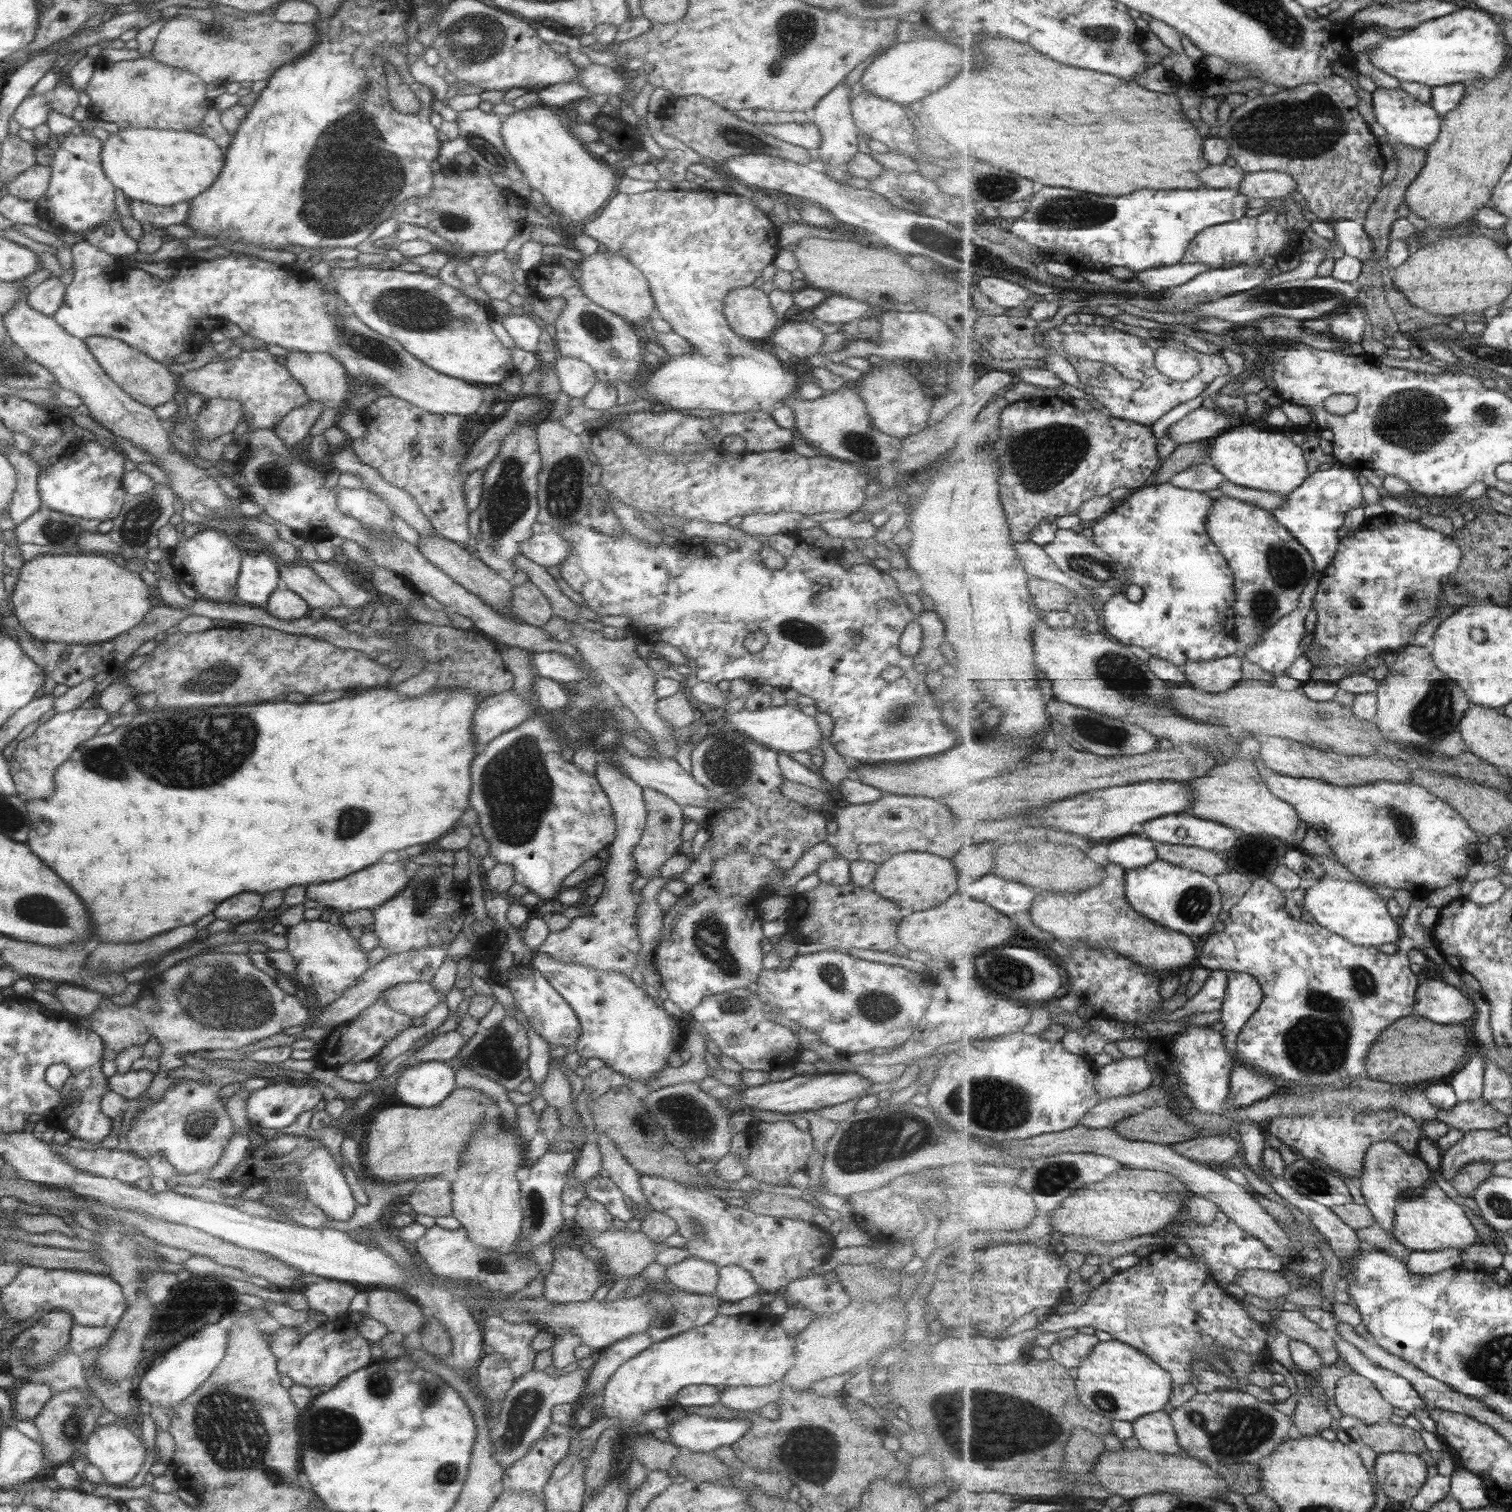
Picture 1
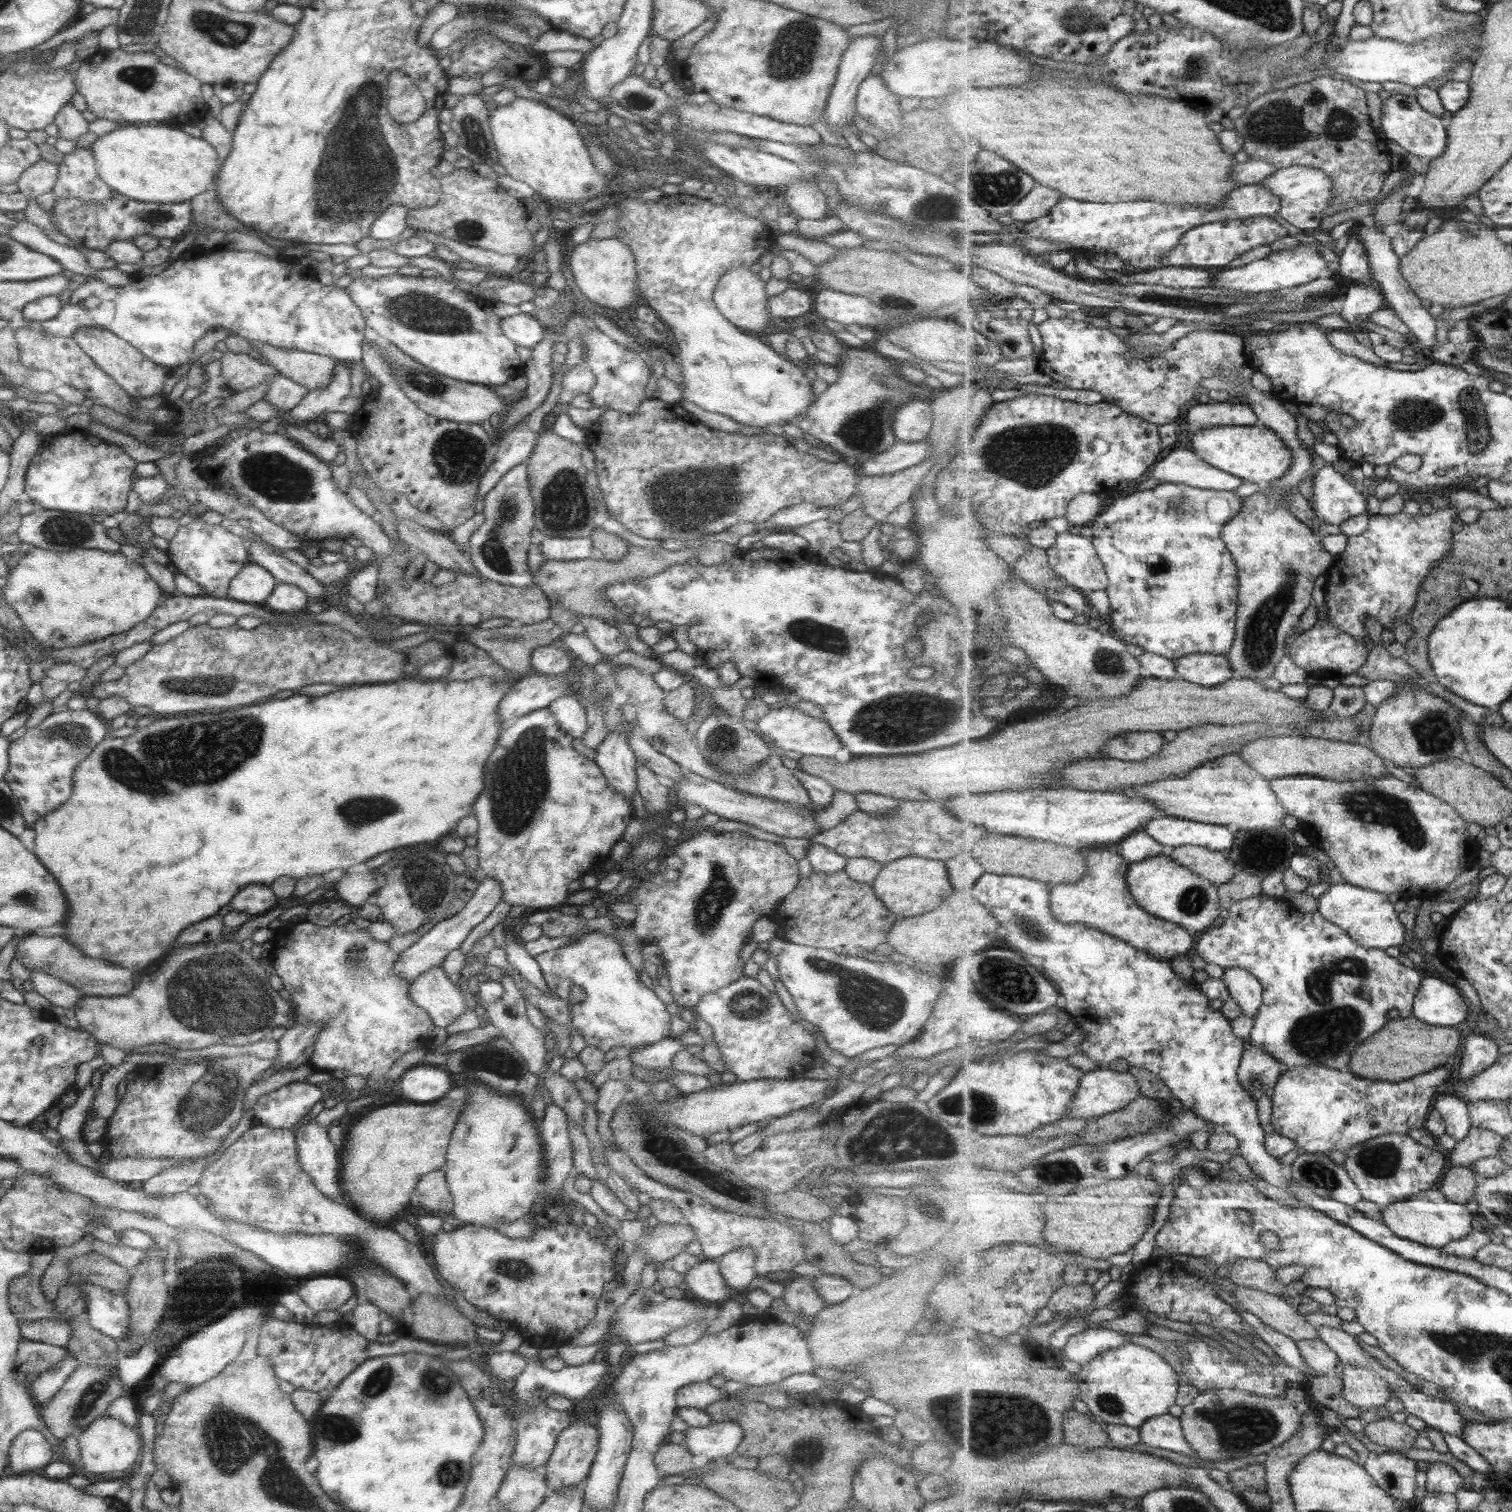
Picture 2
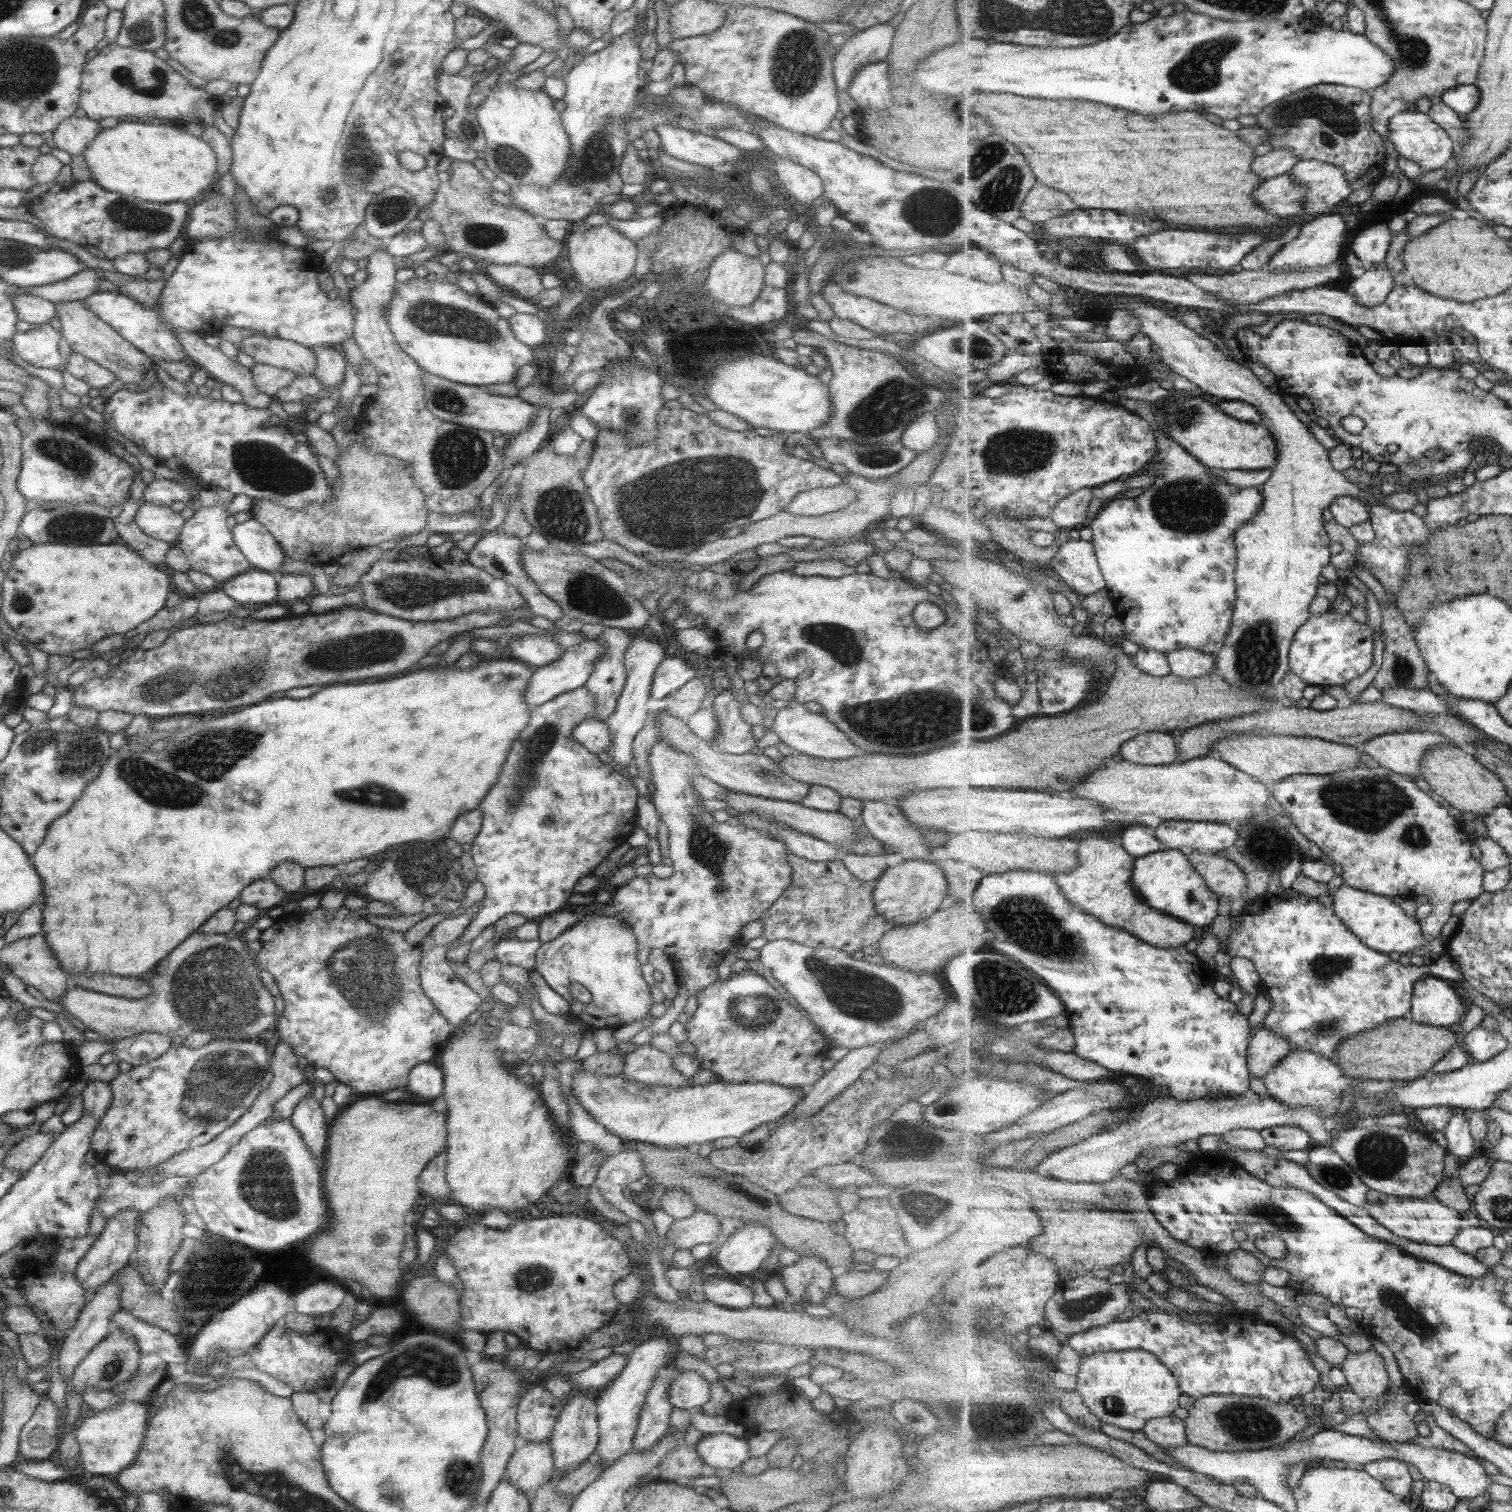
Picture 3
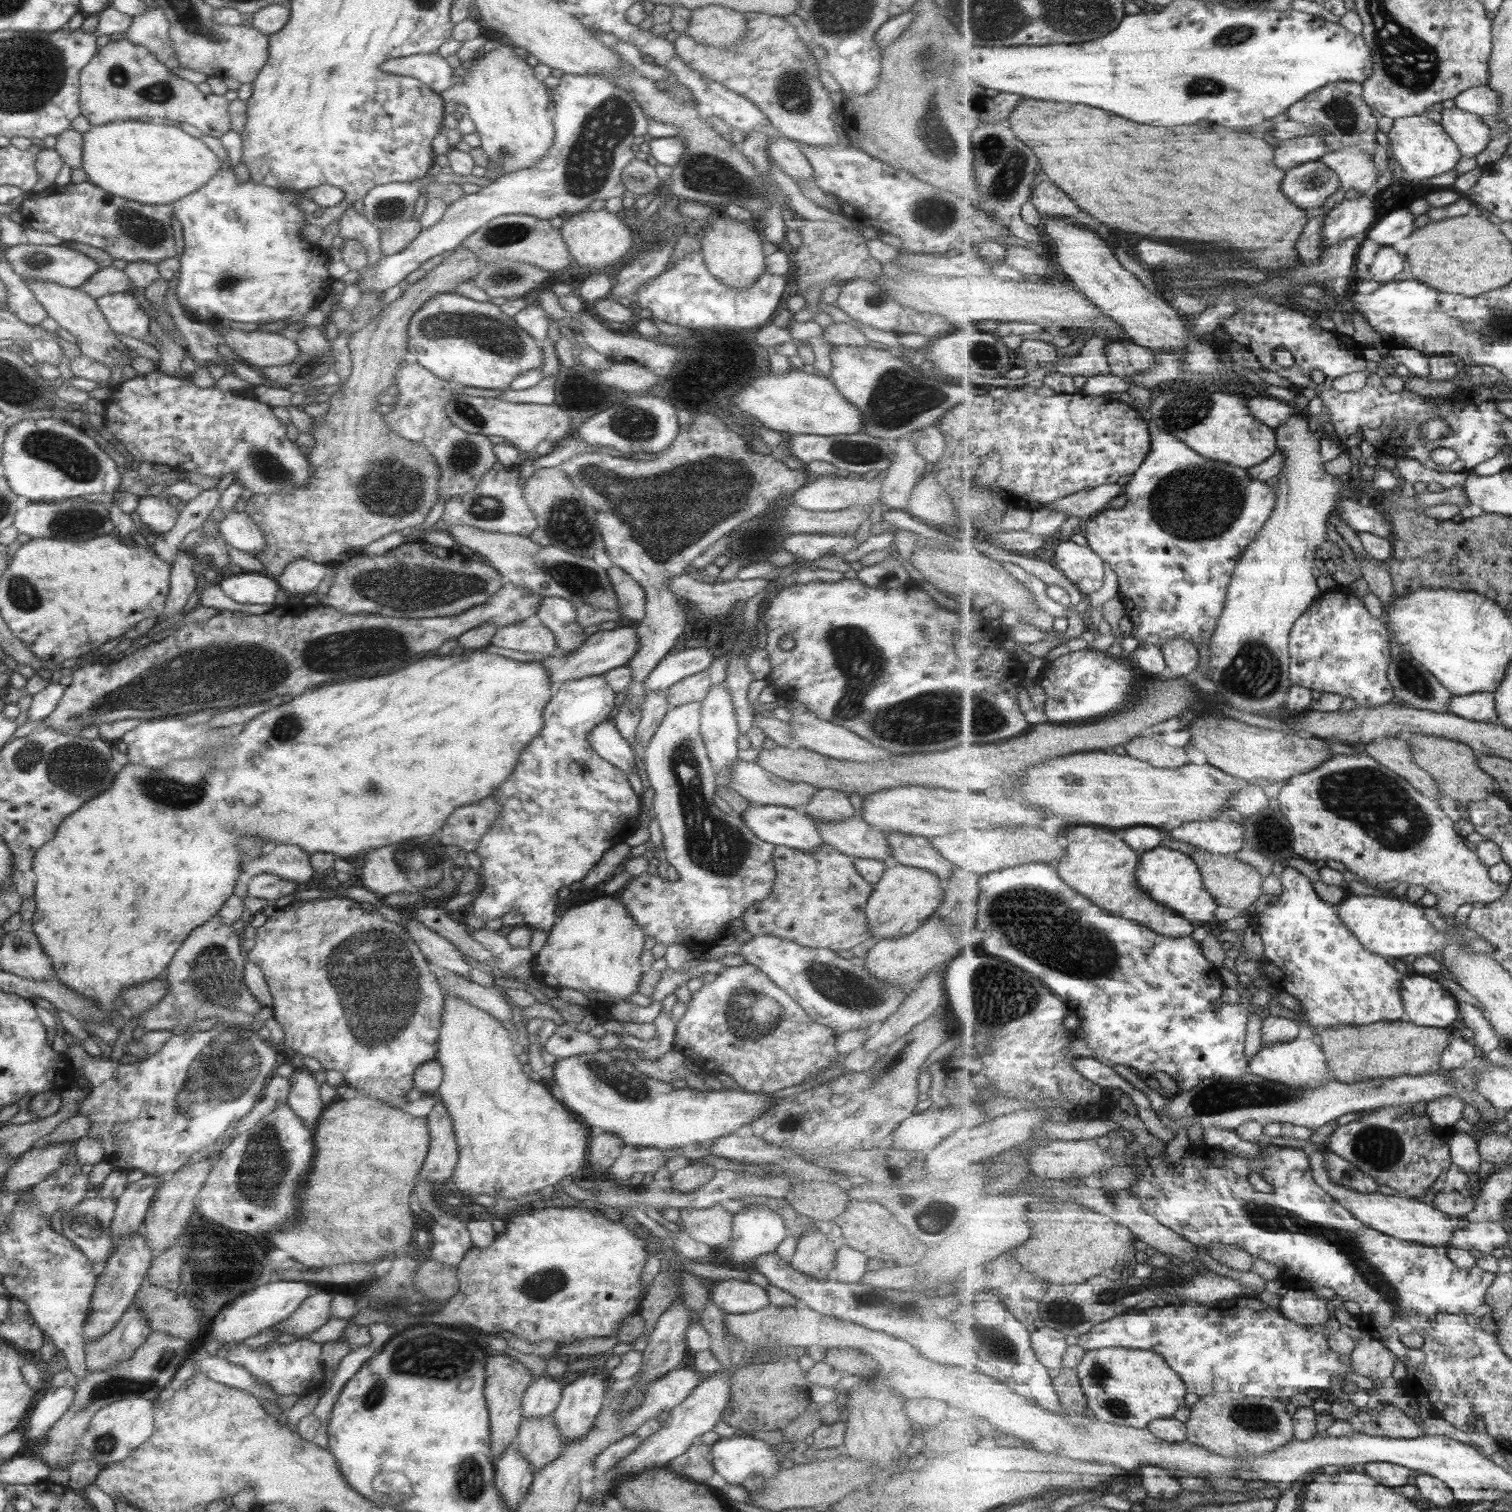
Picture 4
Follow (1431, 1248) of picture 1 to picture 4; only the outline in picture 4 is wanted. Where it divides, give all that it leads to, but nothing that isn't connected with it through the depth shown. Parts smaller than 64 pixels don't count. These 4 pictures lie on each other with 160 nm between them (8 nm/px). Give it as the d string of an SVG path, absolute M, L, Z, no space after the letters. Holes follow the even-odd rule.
M1320 1149L1309 1152L1309 1155L1311 1170L1317 1184L1326 1189L1369 1228L1379 1229L1379 1232L1387 1233L1389 1236L1407 1242L1427 1246L1451 1246L1452 1240L1454 1240L1454 1232L1458 1230L1456 1219L1451 1215L1438 1209L1433 1204L1429 1205L1419 1201L1419 1198L1404 1197L1399 1194L1389 1196L1381 1192L1357 1192L1342 1184L1335 1184L1325 1168L1326 1154Z

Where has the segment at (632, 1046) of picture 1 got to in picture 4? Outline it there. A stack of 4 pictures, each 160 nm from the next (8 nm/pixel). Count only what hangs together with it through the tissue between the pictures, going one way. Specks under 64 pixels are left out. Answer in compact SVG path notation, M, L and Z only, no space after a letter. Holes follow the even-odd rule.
M616 894L605 895L562 912L560 919L552 926L547 936L547 941L541 945L530 963L530 970L537 981L556 990L573 988L573 990L579 991L586 998L590 992L598 992L600 998L587 999L588 1006L585 1009L597 1012L603 1021L609 1018L607 1016L608 1009L612 1005L636 993L637 983L642 974L640 954L643 950L643 942L645 942L644 934L633 923L633 919L618 901Z

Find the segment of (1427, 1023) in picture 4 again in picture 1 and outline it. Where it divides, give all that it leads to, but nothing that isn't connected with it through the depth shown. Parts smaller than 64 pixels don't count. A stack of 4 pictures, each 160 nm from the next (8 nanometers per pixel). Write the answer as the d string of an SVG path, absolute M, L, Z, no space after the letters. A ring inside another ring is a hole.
M1425 980L1419 985L1416 1010L1437 1024L1461 1025L1476 1013L1475 1004L1459 988L1442 980Z

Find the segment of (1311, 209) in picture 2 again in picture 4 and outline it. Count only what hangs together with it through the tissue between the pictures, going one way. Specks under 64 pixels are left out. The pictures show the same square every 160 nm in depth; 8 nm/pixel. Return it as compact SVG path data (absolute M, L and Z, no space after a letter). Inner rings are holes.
M1357 146L1329 151L1320 158L1339 177L1340 188L1370 193L1377 182L1377 166L1373 157Z

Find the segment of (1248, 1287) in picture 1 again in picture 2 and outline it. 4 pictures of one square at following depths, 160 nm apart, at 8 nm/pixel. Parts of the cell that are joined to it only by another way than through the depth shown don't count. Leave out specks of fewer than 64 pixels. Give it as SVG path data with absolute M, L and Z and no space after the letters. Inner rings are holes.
M1238 1260L1229 1268L1226 1277L1237 1287L1247 1286L1268 1294L1283 1296L1287 1286L1277 1280L1275 1270L1261 1260Z

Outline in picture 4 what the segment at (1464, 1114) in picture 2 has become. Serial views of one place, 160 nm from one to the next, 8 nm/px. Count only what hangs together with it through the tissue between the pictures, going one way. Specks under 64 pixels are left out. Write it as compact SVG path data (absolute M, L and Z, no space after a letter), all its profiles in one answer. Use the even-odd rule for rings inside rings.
M1454 1130L1448 1138L1452 1162L1460 1166L1469 1176L1477 1175L1479 1166L1484 1161L1478 1149L1478 1137L1473 1138L1473 1134Z

